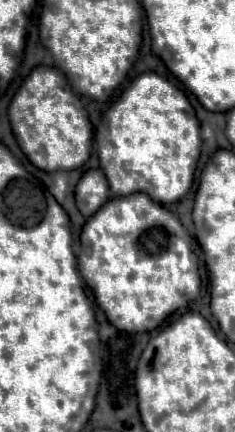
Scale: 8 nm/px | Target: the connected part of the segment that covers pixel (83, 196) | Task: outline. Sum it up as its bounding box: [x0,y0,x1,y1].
[76,169,110,217]

